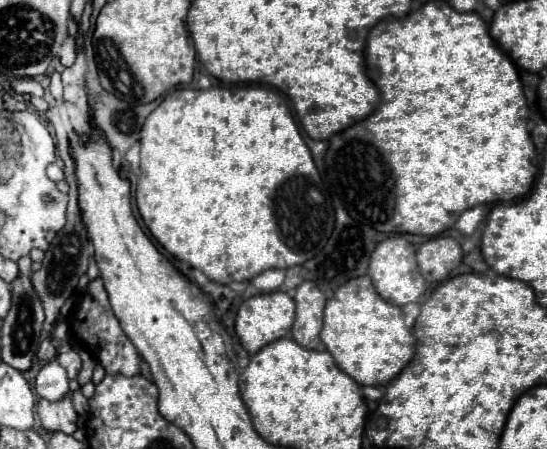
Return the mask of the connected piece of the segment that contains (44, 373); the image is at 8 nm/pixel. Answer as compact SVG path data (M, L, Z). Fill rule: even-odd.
M53 359L41 367L35 379L35 391L47 401L59 401L69 393L69 379L65 369Z

